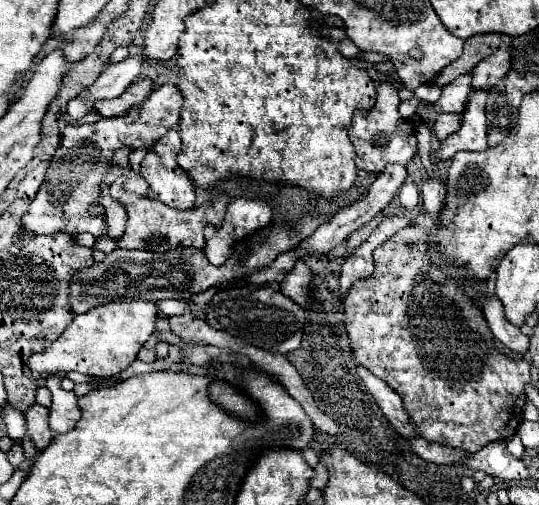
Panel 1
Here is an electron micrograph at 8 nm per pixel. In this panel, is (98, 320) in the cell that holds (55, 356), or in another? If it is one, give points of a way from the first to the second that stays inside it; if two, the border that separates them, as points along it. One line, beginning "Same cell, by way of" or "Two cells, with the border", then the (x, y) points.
Same cell, by way of (57, 353)

